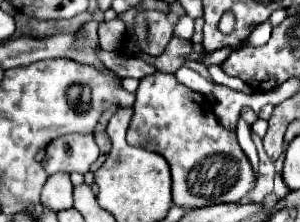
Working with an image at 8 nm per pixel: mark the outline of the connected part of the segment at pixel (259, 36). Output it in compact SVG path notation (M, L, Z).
M265 21L265 23L257 25L253 29L253 35L249 37L249 45L265 45L269 41L269 37L271 37L271 29L273 29L271 21Z

